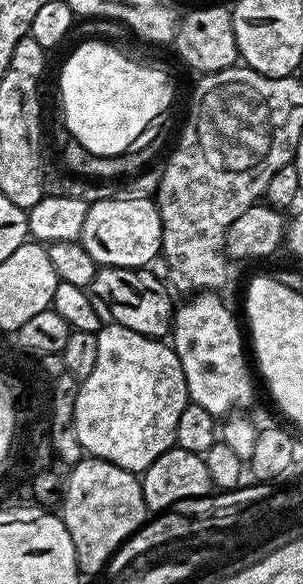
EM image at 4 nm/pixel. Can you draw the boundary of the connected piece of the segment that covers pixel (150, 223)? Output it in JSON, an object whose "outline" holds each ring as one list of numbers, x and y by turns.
{"outline":[[136,197,99,198,88,205,81,243,97,267,147,268,155,257,160,257,163,225,158,205,150,197]]}

